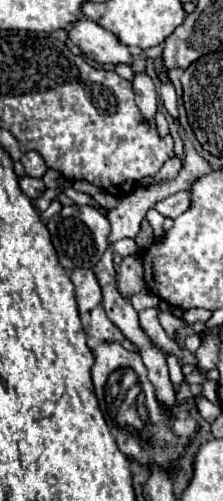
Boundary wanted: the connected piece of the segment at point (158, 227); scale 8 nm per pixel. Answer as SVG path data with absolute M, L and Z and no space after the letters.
M150 209L146 215L147 220L153 228L154 240L159 241L164 235L163 223L165 217L155 209Z

